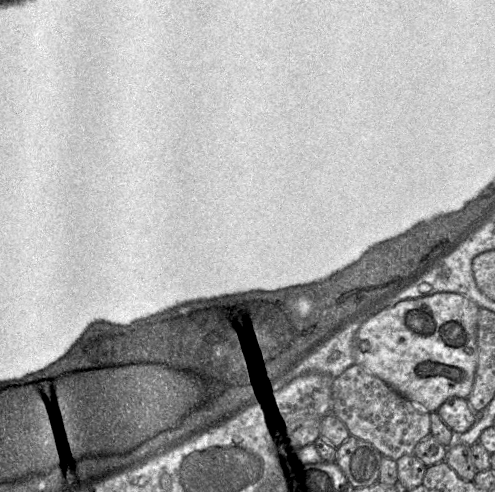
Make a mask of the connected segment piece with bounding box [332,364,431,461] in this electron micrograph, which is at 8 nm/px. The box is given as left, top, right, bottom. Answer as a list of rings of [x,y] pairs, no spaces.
[[[354,364],[337,376],[332,385],[333,413],[343,421],[351,436],[372,444],[384,457],[398,460],[411,455],[416,445],[431,434],[430,413],[400,395],[383,380]]]

